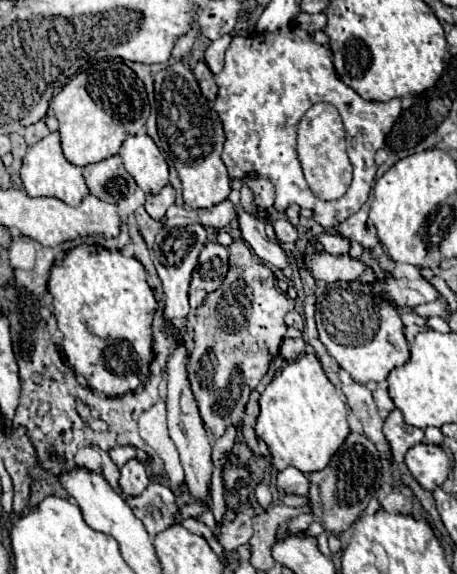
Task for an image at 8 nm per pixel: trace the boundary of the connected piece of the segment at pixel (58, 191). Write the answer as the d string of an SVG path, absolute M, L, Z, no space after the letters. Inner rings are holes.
M52 132L50 136L42 138L38 144L28 148L28 154L24 156L24 164L22 164L22 182L24 182L24 190L28 196L36 198L36 196L52 196L58 198L70 206L78 206L82 202L82 198L88 194L88 186L84 182L82 176L82 168L70 164L60 148L60 134Z

